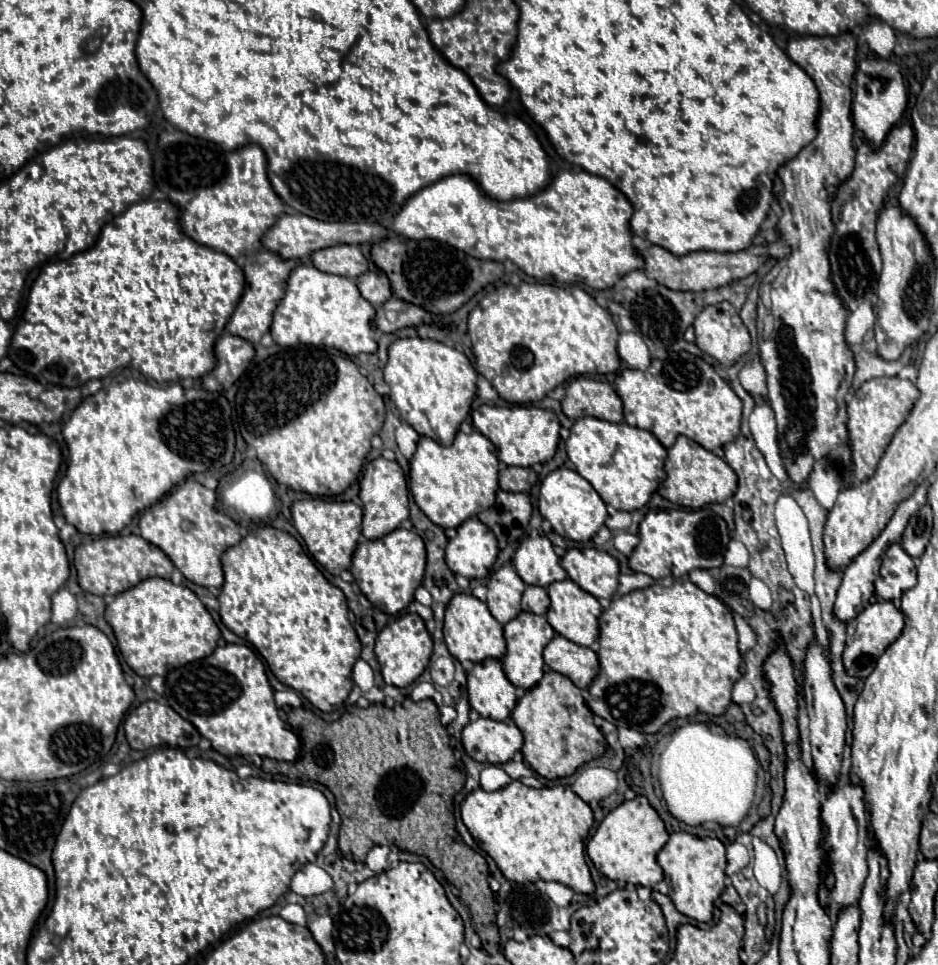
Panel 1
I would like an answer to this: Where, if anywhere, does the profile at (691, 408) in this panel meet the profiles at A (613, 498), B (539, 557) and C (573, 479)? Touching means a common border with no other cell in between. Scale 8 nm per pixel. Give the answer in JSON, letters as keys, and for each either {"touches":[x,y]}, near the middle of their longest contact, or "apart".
{"A":{"touches":[648,431]},"B":"apart","C":"apart"}

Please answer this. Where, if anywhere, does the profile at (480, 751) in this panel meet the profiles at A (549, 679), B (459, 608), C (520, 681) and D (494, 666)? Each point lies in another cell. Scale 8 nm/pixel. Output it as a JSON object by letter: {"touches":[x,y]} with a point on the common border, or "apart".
{"A":{"touches":[520,732]},"B":"apart","C":"apart","D":{"touches":[494,719]}}

